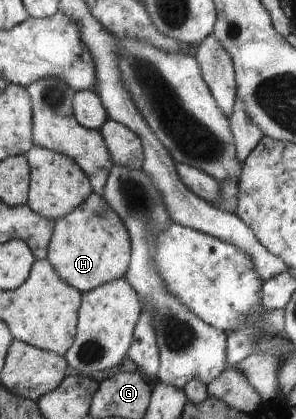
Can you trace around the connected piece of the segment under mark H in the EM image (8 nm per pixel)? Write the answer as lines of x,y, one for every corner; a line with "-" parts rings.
94,193
72,213
55,221
48,260
58,275
82,293
126,277
133,257
133,241
125,221
102,193

